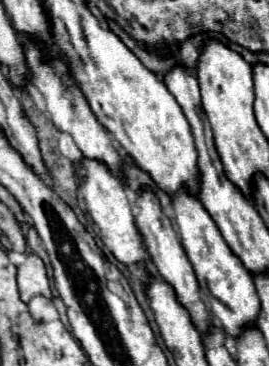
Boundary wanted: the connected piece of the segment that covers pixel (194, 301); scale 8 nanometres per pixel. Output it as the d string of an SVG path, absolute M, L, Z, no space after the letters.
M141 187L137 199L135 199L137 207L139 207L139 215L135 217L135 223L137 223L137 229L141 233L141 239L143 239L143 245L145 245L145 251L149 255L149 261L155 265L157 273L175 287L177 291L177 297L179 297L179 303L183 307L187 307L187 311L191 313L193 317L193 323L195 327L199 329L201 335L207 333L209 325L211 325L211 315L209 311L205 309L201 297L199 297L199 287L197 287L197 277L195 277L195 271L193 271L193 265L189 263L185 251L183 251L183 245L179 241L179 233L175 231L171 219L161 211L161 203L157 199L157 195L149 189L149 187Z

